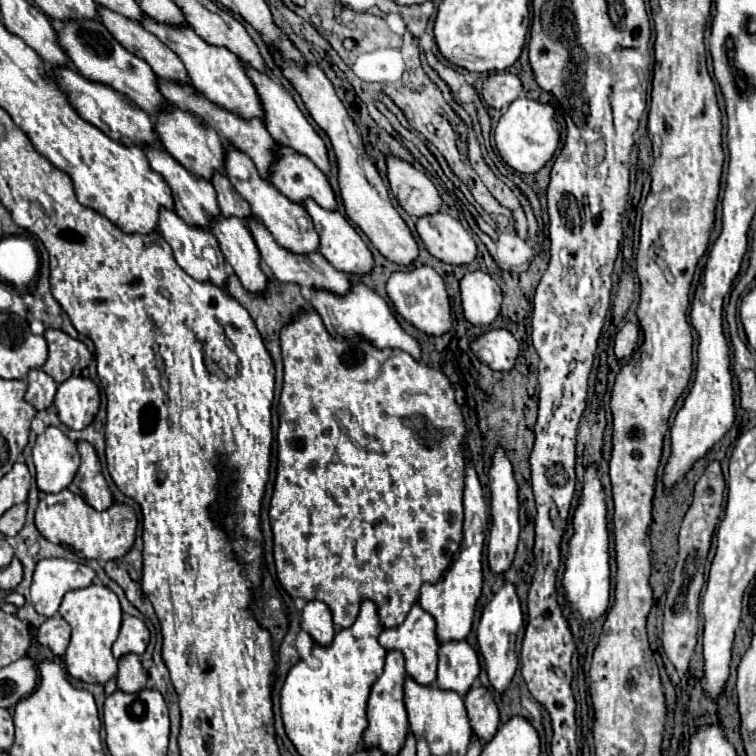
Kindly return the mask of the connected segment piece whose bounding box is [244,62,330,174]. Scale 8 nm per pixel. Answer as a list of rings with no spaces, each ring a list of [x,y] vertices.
[[[244,62],[244,68],[246,68],[246,74],[250,78],[250,82],[254,82],[254,88],[258,90],[258,98],[262,98],[262,110],[266,110],[266,130],[270,130],[270,136],[284,144],[284,146],[290,146],[294,148],[296,152],[308,156],[324,174],[330,174],[330,164],[328,164],[328,150],[326,150],[326,144],[324,140],[316,134],[316,130],[310,126],[310,122],[306,120],[306,116],[300,112],[300,108],[296,106],[296,102],[292,100],[292,96],[280,86],[276,84],[268,74],[264,72],[258,72],[254,70],[250,64]]]

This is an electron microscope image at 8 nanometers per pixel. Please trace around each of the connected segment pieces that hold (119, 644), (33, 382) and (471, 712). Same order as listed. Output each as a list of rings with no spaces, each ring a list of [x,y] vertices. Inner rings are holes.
[[[124,616],[120,636],[116,638],[116,642],[112,646],[112,654],[114,654],[114,658],[120,658],[130,652],[140,656],[140,654],[144,654],[148,640],[150,640],[150,632],[148,632],[146,624],[136,616]]]
[[[34,368],[28,372],[26,402],[30,402],[36,410],[46,410],[54,402],[56,388],[58,384],[42,368]]]
[[[474,686],[464,696],[464,702],[466,702],[466,710],[468,710],[468,718],[470,718],[470,726],[472,726],[474,734],[482,742],[488,742],[500,724],[498,706],[496,706],[492,694],[484,686]]]

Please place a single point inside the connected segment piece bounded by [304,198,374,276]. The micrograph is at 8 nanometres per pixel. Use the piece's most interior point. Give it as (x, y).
(340, 244)

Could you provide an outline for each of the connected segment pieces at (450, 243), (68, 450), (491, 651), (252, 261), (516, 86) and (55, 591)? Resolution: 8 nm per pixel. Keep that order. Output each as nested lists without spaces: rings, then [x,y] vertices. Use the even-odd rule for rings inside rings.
[[[438,212],[416,218],[416,232],[426,250],[446,264],[470,264],[476,258],[472,234],[450,214]]]
[[[48,426],[44,434],[36,438],[32,454],[36,469],[35,480],[42,492],[50,494],[68,488],[80,466],[76,442],[72,442],[58,428]]]
[[[504,582],[500,586],[500,590],[492,596],[492,600],[484,606],[482,616],[480,616],[480,624],[476,628],[478,648],[480,648],[480,654],[486,662],[486,672],[488,672],[490,684],[494,686],[496,692],[504,692],[508,688],[508,684],[512,682],[512,676],[518,668],[516,636],[518,636],[522,624],[524,624],[524,616],[522,616],[520,598],[516,594],[516,586],[512,582]]]
[[[218,218],[210,232],[216,236],[224,258],[232,264],[244,288],[252,294],[262,294],[266,290],[266,274],[256,242],[242,218]]]
[[[512,72],[490,74],[484,80],[482,98],[488,106],[496,110],[506,110],[518,96],[522,96],[522,82]]]
[[[44,558],[34,570],[30,602],[38,614],[54,616],[60,608],[62,596],[68,590],[86,588],[92,584],[94,570],[64,558]]]

